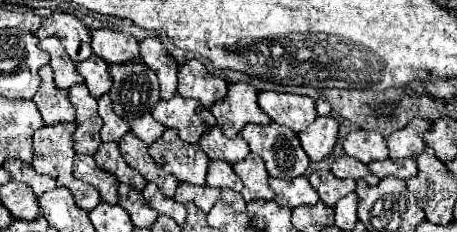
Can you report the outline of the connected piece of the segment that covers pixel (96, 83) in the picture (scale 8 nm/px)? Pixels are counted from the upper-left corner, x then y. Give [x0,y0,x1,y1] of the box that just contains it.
[77,54,111,98]

